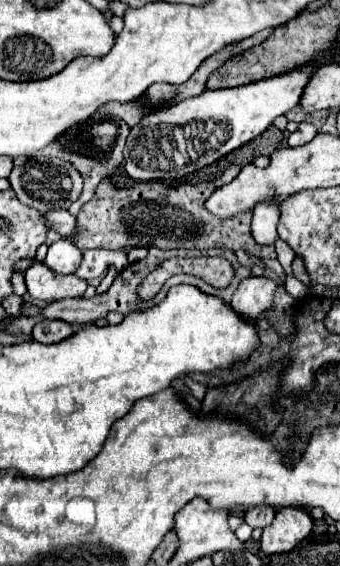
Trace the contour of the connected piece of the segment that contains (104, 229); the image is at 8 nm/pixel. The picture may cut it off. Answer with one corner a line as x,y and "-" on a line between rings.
229,166
221,178
213,182
201,184
181,184
177,188
169,188
163,182
139,182
127,190
117,190
105,178
95,196
81,208
77,216
77,236
71,238
79,250
89,248
107,248
107,250
125,250
135,248
229,248
233,252
245,250
255,258
275,258
275,248
271,244
259,246
251,236
251,216
253,212
245,212
243,216
233,216
231,220
219,220
205,210
205,200
221,188
229,184
239,174
239,166

